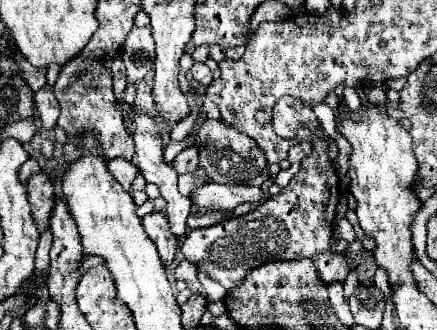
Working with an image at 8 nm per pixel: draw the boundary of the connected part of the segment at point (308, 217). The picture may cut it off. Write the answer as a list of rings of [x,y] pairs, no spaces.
[[[323,136],[313,144],[313,152],[301,160],[299,174],[293,176],[279,196],[271,196],[265,204],[259,204],[245,216],[225,220],[225,226],[215,224],[189,230],[181,246],[183,256],[193,262],[199,272],[205,272],[211,280],[219,282],[227,292],[239,288],[245,276],[261,264],[299,258],[313,260],[317,274],[325,284],[343,282],[349,274],[349,266],[345,258],[331,248],[335,206],[339,202],[339,176],[327,156],[327,140],[329,138]]]

